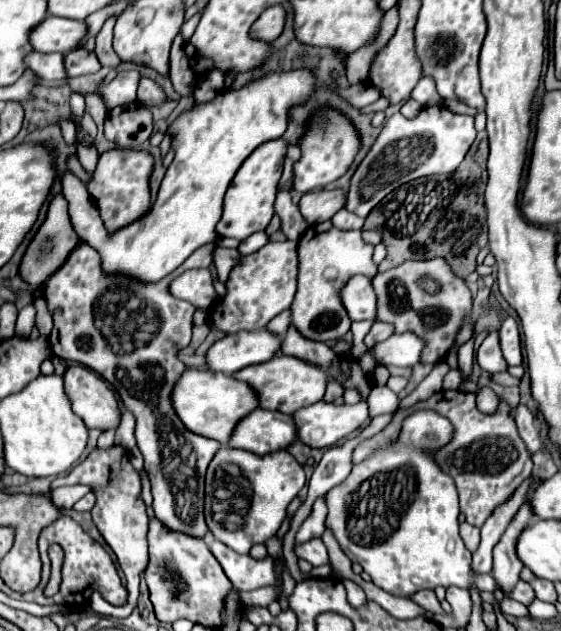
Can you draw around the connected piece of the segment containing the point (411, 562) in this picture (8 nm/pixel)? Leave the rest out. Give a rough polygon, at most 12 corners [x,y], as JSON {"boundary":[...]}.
{"boundary":[[437,411],[327,497],[327,527],[383,591],[494,592],[459,537]]}

